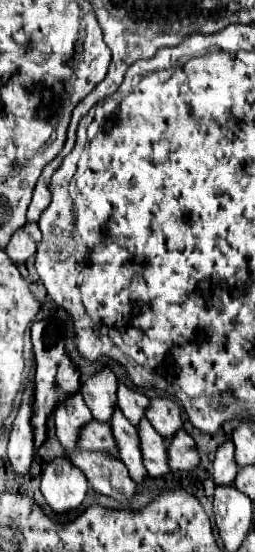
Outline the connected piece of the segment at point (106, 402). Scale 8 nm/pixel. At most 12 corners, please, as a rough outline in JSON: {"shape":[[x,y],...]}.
{"shape":[[111,367],[87,377],[79,389],[93,417],[109,423],[117,407]]}

